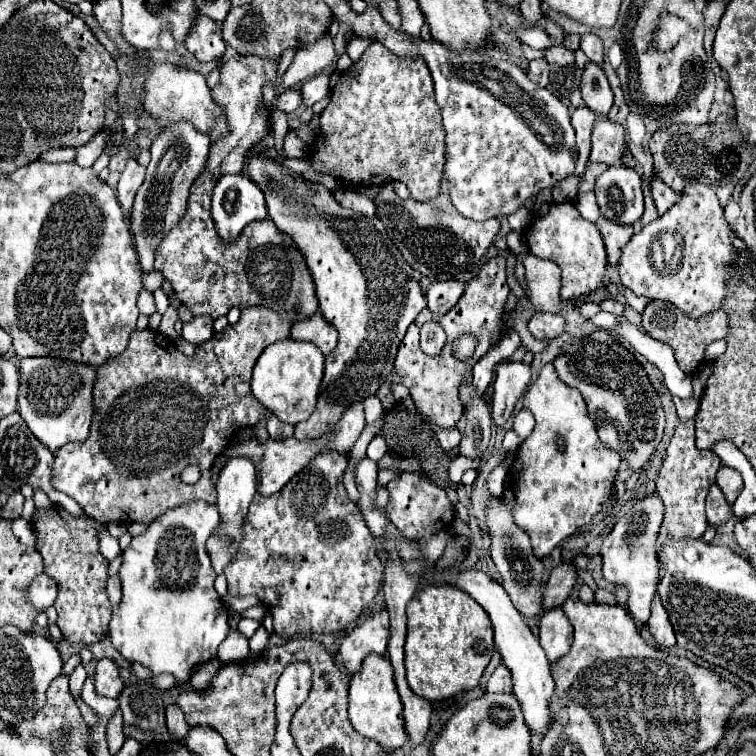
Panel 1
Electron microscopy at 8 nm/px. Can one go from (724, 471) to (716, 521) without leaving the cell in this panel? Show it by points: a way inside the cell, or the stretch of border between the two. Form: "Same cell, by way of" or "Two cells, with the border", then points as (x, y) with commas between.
Two cells, with the border (716, 484), (721, 488), (721, 491), (723, 491), (723, 493), (725, 494), (725, 499), (727, 499), (727, 501), (730, 503), (730, 506), (732, 507)

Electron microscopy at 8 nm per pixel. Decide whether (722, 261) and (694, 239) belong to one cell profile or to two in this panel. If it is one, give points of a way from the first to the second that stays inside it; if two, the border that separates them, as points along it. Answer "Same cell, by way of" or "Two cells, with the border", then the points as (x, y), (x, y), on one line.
Same cell, by way of (711, 248)

